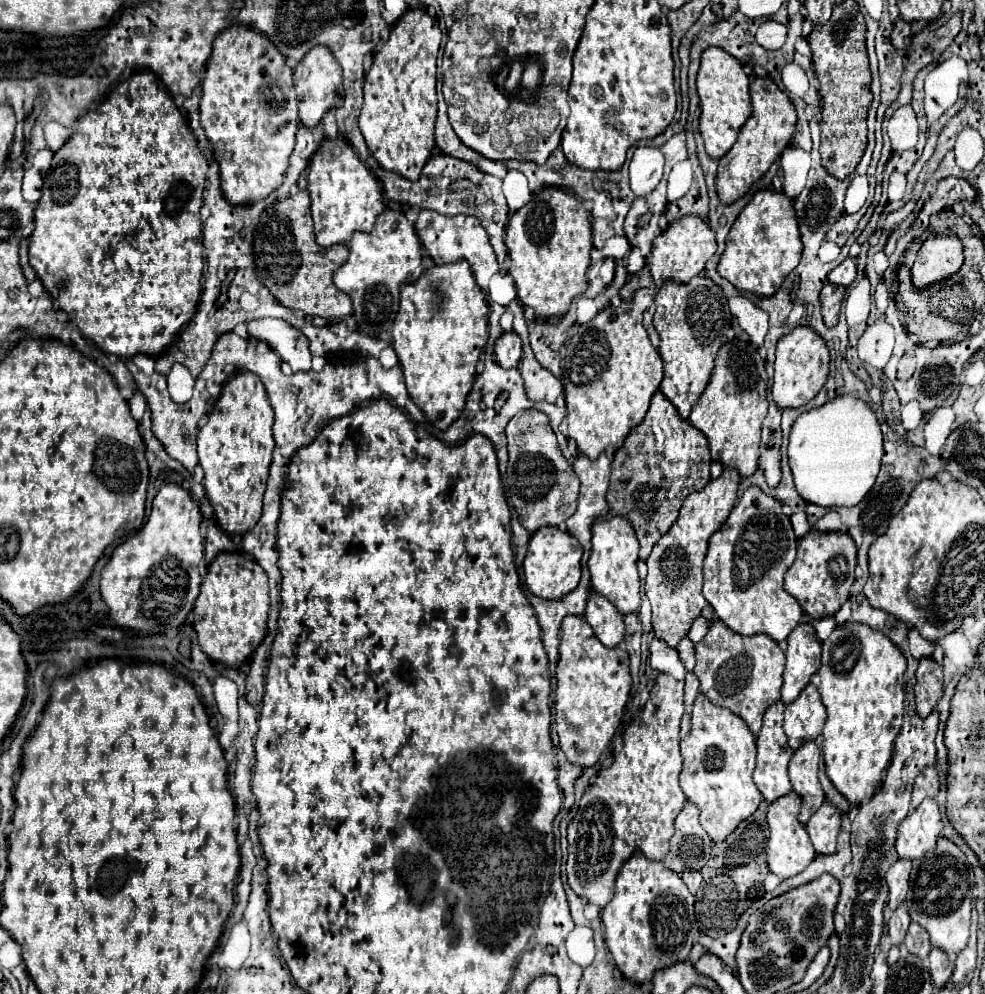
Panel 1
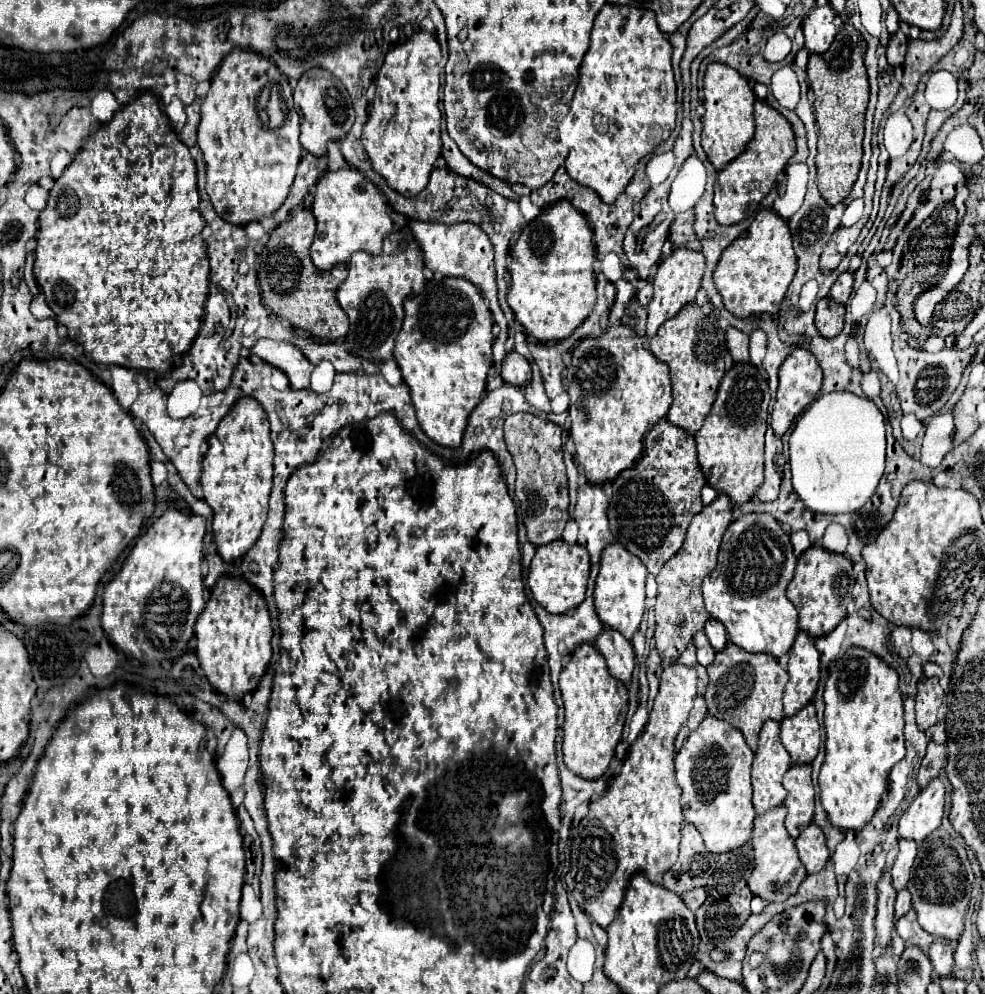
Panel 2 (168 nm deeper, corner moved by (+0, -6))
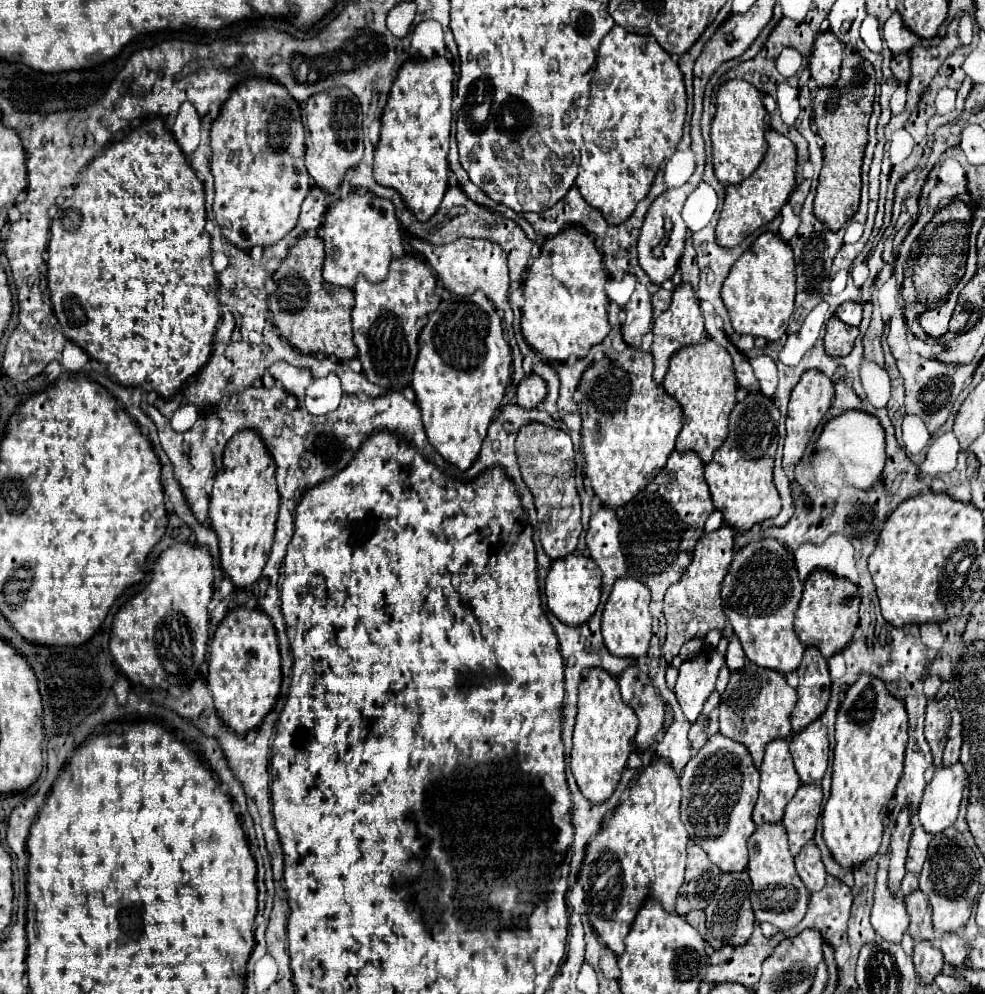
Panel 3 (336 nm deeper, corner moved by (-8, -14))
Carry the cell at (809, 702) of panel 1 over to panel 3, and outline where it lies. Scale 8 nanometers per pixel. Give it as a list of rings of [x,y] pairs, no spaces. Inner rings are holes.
[[[822,719],[812,721],[804,731],[794,735],[790,741],[790,753],[802,785],[822,781],[830,757],[826,725]]]

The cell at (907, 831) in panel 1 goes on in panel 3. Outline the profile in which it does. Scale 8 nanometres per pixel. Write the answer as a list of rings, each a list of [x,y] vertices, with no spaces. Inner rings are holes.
[[[958,761],[950,767],[940,767],[934,779],[926,785],[918,817],[928,833],[940,833],[954,825],[958,817],[958,807],[966,787],[966,771]]]

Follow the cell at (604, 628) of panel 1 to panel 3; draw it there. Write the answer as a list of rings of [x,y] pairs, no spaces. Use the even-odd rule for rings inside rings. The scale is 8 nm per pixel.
[[[628,667],[624,675],[620,675],[618,685],[624,703],[630,705],[640,719],[640,727],[636,733],[636,747],[640,751],[646,751],[656,743],[658,733],[664,729],[666,701],[662,699],[660,691],[652,685],[648,673],[640,667]]]

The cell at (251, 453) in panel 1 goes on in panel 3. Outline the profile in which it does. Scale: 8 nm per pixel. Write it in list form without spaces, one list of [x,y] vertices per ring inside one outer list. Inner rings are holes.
[[[242,431],[228,441],[224,465],[214,477],[208,519],[218,537],[222,571],[230,577],[232,585],[240,589],[260,579],[274,543],[274,527],[280,503],[274,469],[276,467],[264,447],[264,441],[254,431]]]

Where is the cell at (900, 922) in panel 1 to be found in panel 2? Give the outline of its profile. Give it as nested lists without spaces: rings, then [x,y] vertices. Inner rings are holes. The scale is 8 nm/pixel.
[[[904,889],[904,891],[900,891],[898,893],[898,897],[896,897],[896,919],[902,919],[908,911],[910,911],[910,895],[908,895],[908,891]]]

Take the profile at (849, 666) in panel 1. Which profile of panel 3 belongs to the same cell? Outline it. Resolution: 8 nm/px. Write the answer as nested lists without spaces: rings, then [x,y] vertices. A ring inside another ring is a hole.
[[[860,675],[860,679],[848,689],[844,703],[840,705],[836,717],[836,747],[834,747],[834,761],[832,761],[832,793],[822,811],[824,823],[824,841],[834,857],[834,861],[844,869],[854,869],[862,865],[866,859],[878,853],[882,833],[884,833],[884,819],[888,817],[888,805],[894,797],[896,783],[902,775],[904,763],[904,749],[908,743],[908,717],[904,711],[904,703],[892,699],[886,693],[886,687],[880,679],[870,675]]]

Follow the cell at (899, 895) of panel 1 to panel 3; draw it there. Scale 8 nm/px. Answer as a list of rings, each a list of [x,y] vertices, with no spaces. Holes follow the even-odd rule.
[[[918,827],[914,829],[912,833],[912,839],[910,839],[910,849],[908,849],[908,859],[906,859],[906,869],[912,871],[912,873],[920,873],[920,867],[924,865],[926,861],[926,853],[928,853],[928,845],[932,841],[932,835],[924,829],[924,827]]]

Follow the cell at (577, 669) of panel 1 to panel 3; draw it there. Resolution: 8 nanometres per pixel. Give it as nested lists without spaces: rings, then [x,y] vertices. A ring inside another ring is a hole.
[[[590,671],[580,683],[578,717],[574,727],[574,747],[570,753],[570,769],[582,795],[590,803],[604,803],[614,793],[626,761],[634,751],[634,735],[638,729],[638,719],[632,707],[628,707],[618,689],[618,681],[604,671]]]

